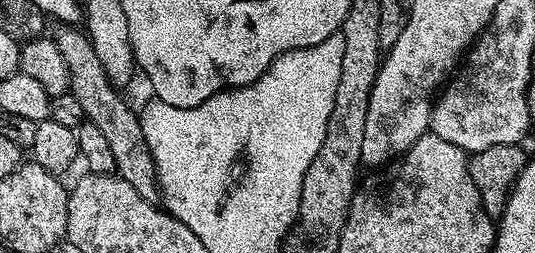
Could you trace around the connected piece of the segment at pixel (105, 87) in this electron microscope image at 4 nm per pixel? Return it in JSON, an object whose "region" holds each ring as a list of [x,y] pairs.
{"region":[[[69,23],[58,24],[56,28],[57,30],[52,30],[51,36],[63,55],[63,63],[67,63],[69,92],[75,95],[75,99],[79,99],[79,107],[83,107],[85,120],[95,123],[95,127],[99,127],[99,132],[107,138],[107,144],[115,154],[116,176],[131,183],[131,187],[135,187],[135,191],[139,191],[143,199],[156,202],[159,197],[157,172],[147,141],[143,139],[140,116],[135,109],[133,113],[132,107],[117,94],[120,92],[107,79],[103,63],[99,63],[99,55],[95,55],[95,47],[90,43],[88,36],[80,28]]]}

